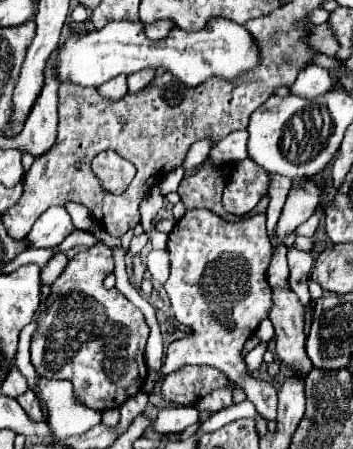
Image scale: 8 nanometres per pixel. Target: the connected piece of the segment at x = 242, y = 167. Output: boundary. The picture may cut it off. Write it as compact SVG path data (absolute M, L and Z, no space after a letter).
M246 157L234 165L234 173L224 189L224 209L232 215L244 217L250 213L260 197L264 197L270 189L270 173L262 169L256 161Z

